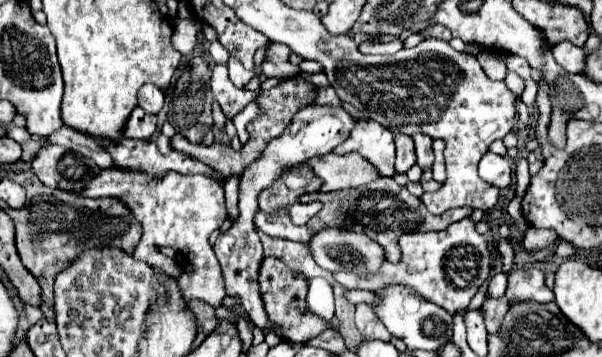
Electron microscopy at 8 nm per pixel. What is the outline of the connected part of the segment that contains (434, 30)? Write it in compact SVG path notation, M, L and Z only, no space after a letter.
M433 25L429 29L423 31L425 37L435 37L435 39L443 39L443 41L449 41L451 39L451 31L447 31L443 25Z

